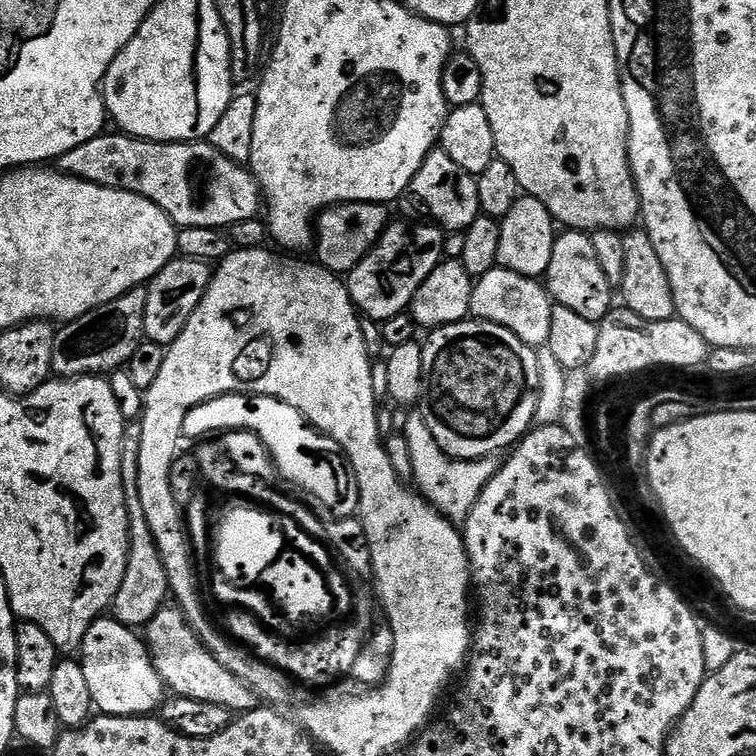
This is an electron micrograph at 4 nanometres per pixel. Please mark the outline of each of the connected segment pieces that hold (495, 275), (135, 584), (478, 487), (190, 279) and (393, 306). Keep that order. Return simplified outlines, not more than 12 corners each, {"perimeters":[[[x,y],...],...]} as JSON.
{"perimeters":[[[494,267],[470,313],[547,345],[554,301],[539,279]],[[127,423],[122,474],[132,545],[111,619],[133,630],[170,600],[138,494],[142,426]],[[412,414],[403,432],[421,496],[453,522],[468,519],[498,467],[455,460]],[[180,256],[148,281],[144,334],[167,346],[210,286],[209,261]],[[389,223],[346,276],[377,322],[411,305],[445,259],[445,229]]]}

